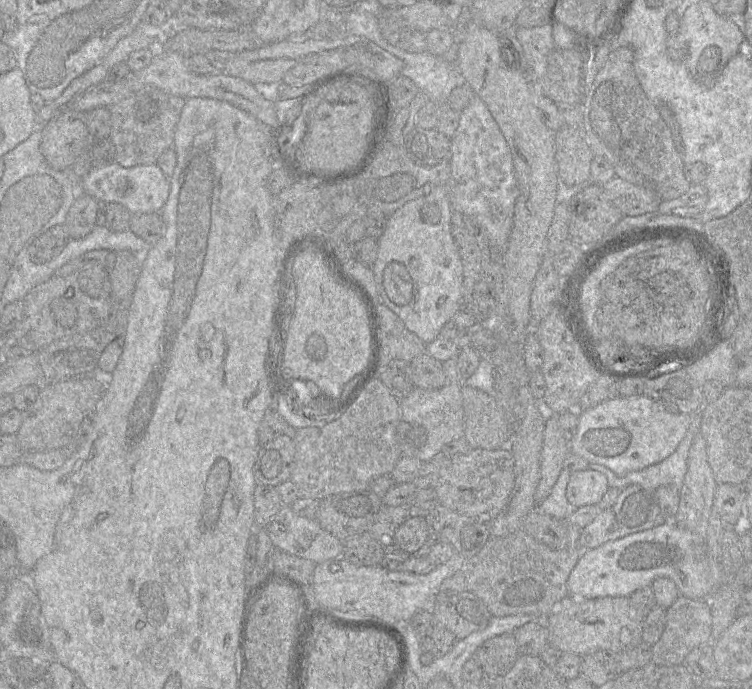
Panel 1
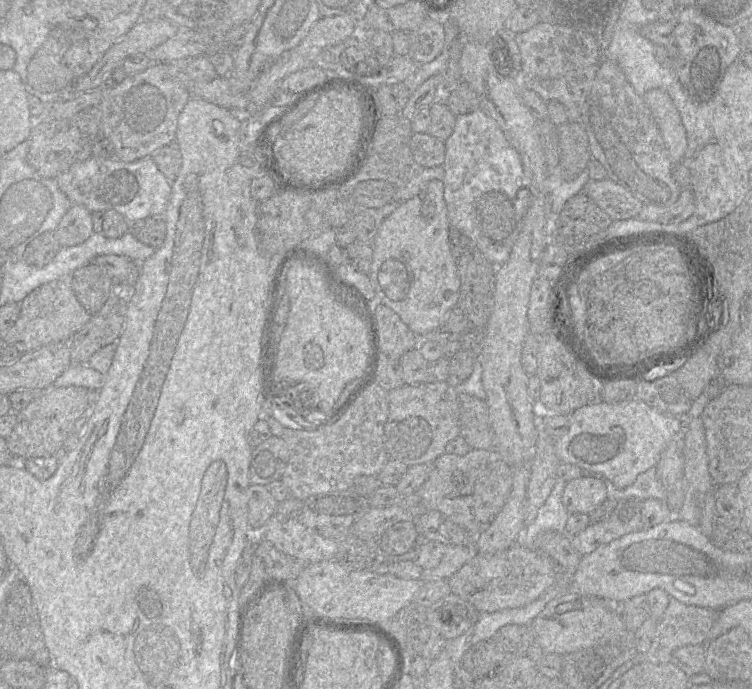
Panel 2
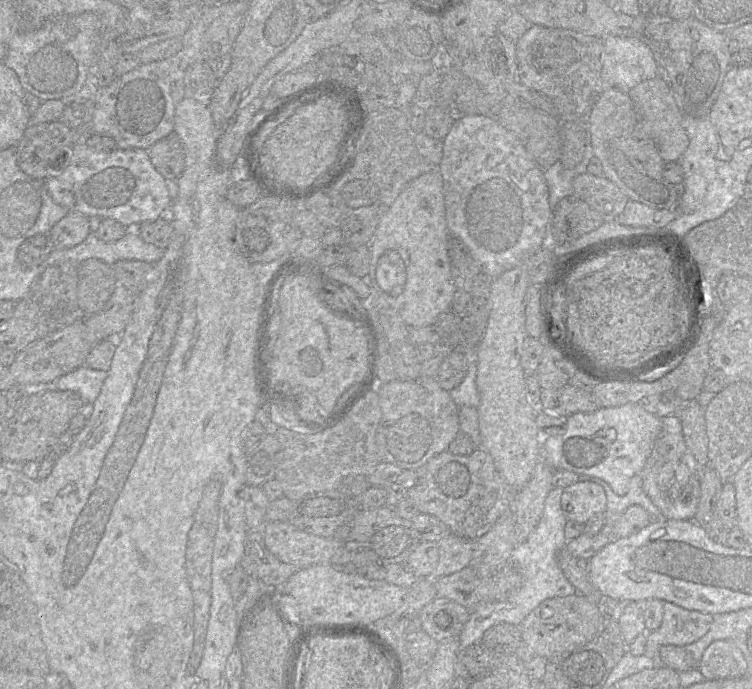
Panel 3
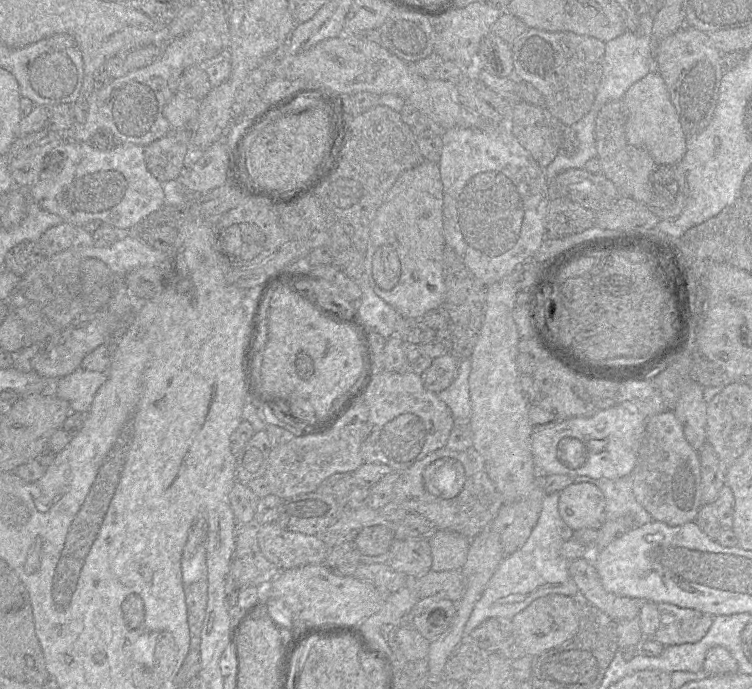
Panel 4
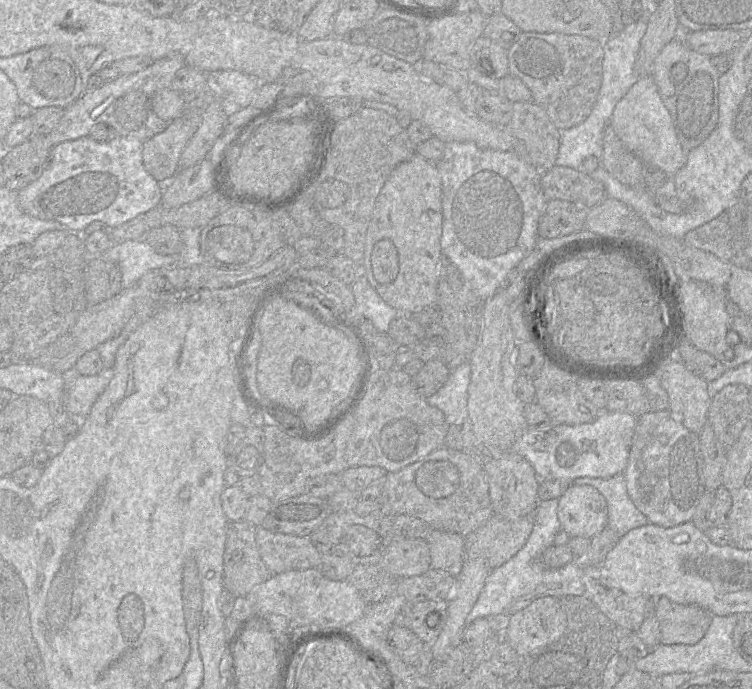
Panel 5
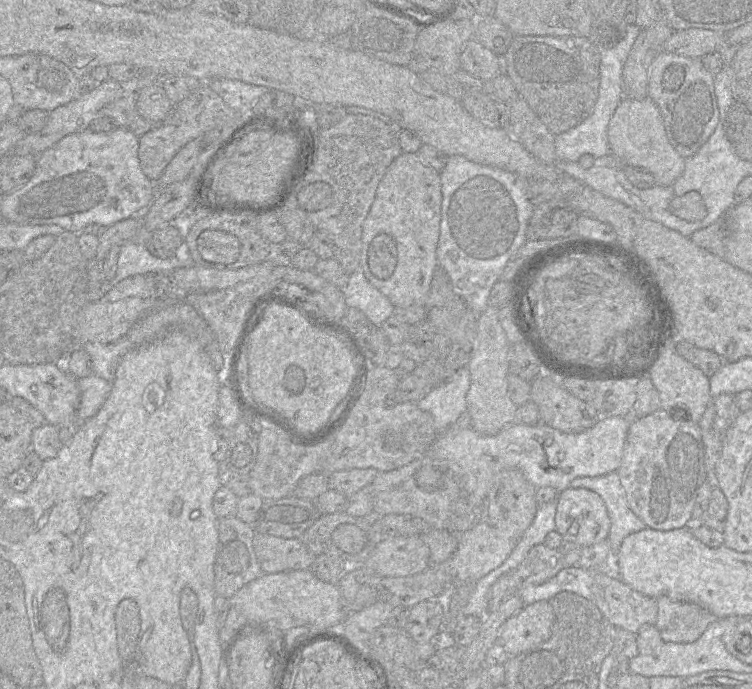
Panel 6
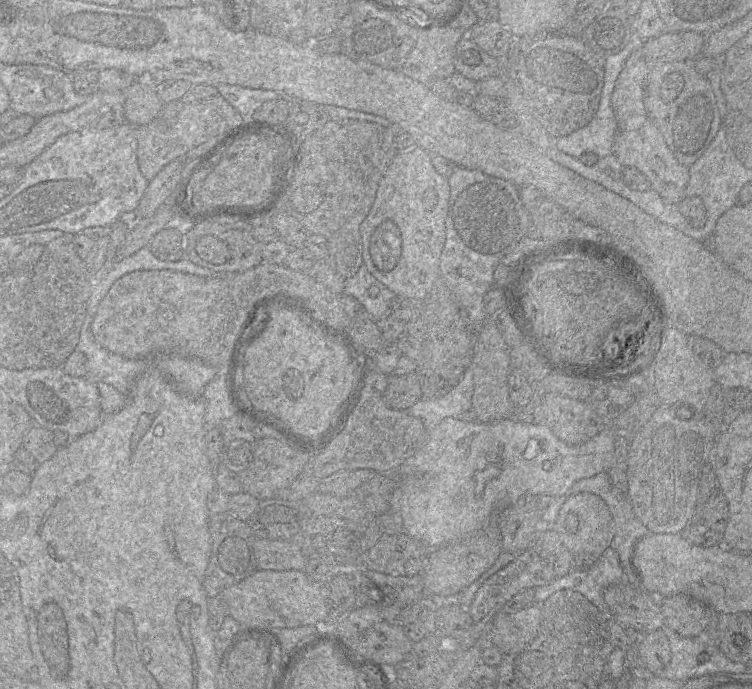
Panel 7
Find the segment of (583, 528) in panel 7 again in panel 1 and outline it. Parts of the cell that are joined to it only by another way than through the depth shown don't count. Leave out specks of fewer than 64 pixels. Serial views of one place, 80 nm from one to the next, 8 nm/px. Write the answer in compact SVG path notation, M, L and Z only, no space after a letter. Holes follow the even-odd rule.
M592 469L575 471L570 474L566 497L572 509L597 505L608 488L604 474Z

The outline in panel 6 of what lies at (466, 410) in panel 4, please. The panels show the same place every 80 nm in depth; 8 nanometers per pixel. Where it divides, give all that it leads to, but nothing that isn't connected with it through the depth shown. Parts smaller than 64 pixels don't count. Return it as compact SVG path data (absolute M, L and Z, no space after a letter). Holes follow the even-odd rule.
M468 367L459 369L451 378L434 388L416 404L431 414L435 429L444 432L454 425L466 410L466 394L470 388Z

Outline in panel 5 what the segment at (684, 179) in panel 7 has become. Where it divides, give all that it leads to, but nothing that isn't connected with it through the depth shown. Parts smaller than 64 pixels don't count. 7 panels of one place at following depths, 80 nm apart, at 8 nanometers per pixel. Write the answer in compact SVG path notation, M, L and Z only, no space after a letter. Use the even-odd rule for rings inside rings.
M652 75L640 76L616 105L610 124L622 143L646 166L663 170L673 177L686 163L687 152L680 144L671 115L664 105Z

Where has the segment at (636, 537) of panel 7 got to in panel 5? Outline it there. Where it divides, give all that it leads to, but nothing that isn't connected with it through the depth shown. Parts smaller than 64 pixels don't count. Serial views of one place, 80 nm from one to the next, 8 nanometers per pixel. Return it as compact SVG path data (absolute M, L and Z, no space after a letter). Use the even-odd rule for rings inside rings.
M623 473L610 478L580 477L573 480L572 484L590 485L604 496L608 507L608 527L620 538L632 529L650 523L630 499Z

